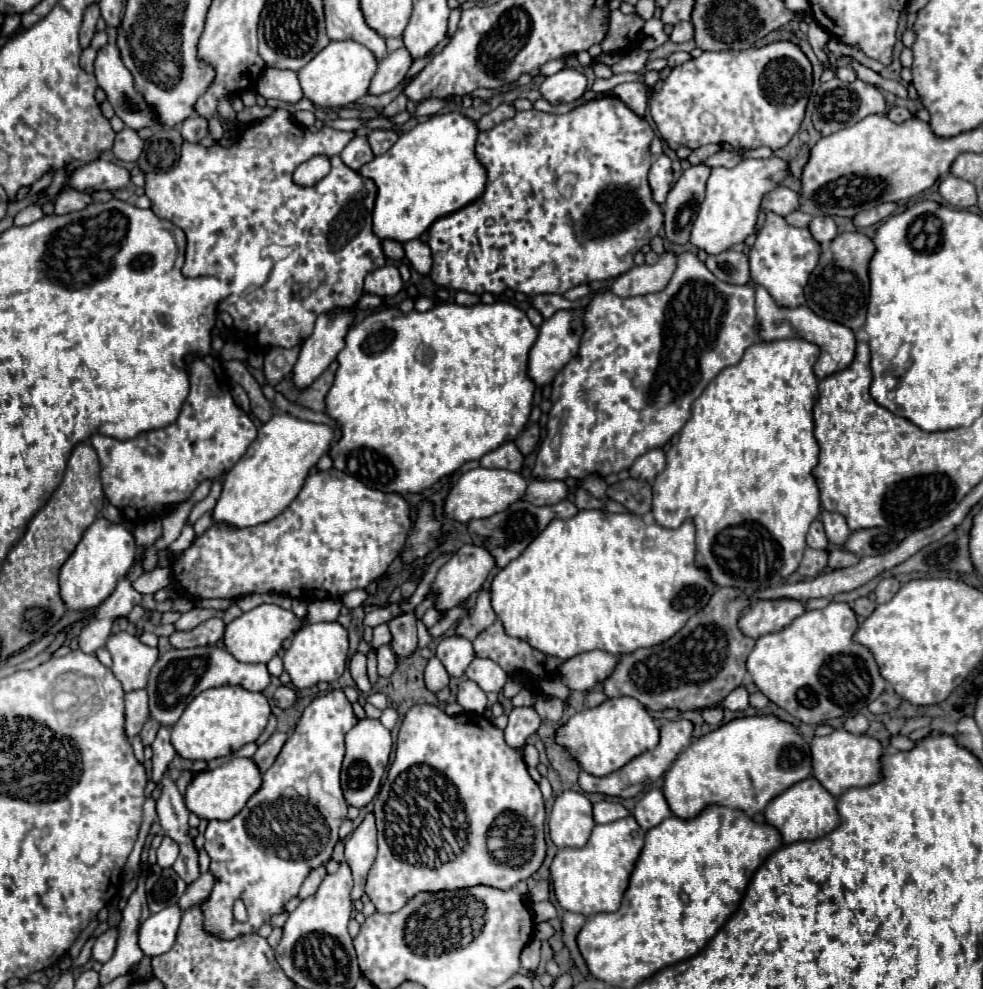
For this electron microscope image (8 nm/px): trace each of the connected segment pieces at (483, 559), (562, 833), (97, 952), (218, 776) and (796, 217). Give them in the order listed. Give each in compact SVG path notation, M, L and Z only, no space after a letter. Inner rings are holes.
M464 544L436 574L432 584L432 590L438 592L436 608L446 612L480 590L494 566L496 560L488 548Z
M562 792L556 796L548 826L558 848L582 848L594 828L590 800L580 792Z
M110 928L108 932L104 932L102 936L96 938L94 946L92 946L92 960L104 964L112 958L114 948L116 948L116 938L118 938L118 930Z
M234 756L226 760L222 766L194 776L194 780L186 790L186 806L190 812L206 820L212 820L212 818L230 820L246 806L246 802L260 790L260 786L262 786L262 772L258 764L254 764L252 758Z
M794 210L794 212L792 212L792 214L788 214L784 220L786 220L786 224L790 224L790 226L796 226L796 228L806 228L806 226L808 226L808 222L812 220L812 216L810 216L810 214L804 214L804 212Z

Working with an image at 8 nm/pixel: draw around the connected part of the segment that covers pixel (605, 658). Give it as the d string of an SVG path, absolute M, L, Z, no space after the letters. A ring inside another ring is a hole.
M592 650L566 660L560 666L560 678L570 690L592 690L598 682L604 682L618 664L618 656L602 650Z

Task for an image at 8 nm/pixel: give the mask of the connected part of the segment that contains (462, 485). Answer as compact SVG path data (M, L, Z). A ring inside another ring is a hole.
M474 468L468 470L466 474L462 474L458 478L458 482L450 488L450 492L444 498L444 506L442 506L442 514L448 520L454 522L468 522L474 518L488 518L496 512L506 510L512 502L520 500L524 490L526 490L528 482L518 474L518 472L510 472L510 470L488 470L488 468Z

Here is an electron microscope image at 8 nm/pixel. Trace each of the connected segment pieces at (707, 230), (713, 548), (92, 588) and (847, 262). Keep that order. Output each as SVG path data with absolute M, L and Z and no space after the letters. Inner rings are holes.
M776 156L766 160L742 160L738 166L730 170L714 168L706 184L706 198L700 204L700 212L694 222L690 242L698 250L704 250L706 254L720 254L730 246L744 242L746 236L754 232L762 196L774 190L786 176L786 172L788 172L786 162Z
M790 338L790 340L778 340L778 342L756 342L750 348L746 348L740 364L724 368L702 392L700 398L694 400L692 404L692 416L686 422L686 426L680 432L678 444L666 454L666 468L660 472L652 484L652 514L654 520L664 526L664 528L678 528L686 520L692 520L696 526L696 566L706 570L710 580L716 586L730 586L730 588L740 588L744 592L752 590L764 590L770 586L778 586L782 580L786 580L800 564L802 554L806 550L806 532L812 520L820 514L820 494L816 480L812 478L812 468L818 462L818 444L814 438L814 418L812 418L812 408L818 400L818 380L814 376L814 362L818 358L820 350L816 344L810 344L802 338ZM748 524L758 524L762 530L726 530L726 528L740 528Z
M98 518L88 530L84 532L82 540L78 542L76 550L60 568L60 596L68 610L90 610L98 608L110 592L114 592L118 580L126 576L128 568L134 562L134 538L126 524L112 524L104 518Z
M844 232L838 234L820 254L820 262L814 268L806 288L806 306L826 318L834 320L842 326L848 326L850 330L858 332L866 320L866 306L868 306L868 262L874 254L872 240L862 232Z

